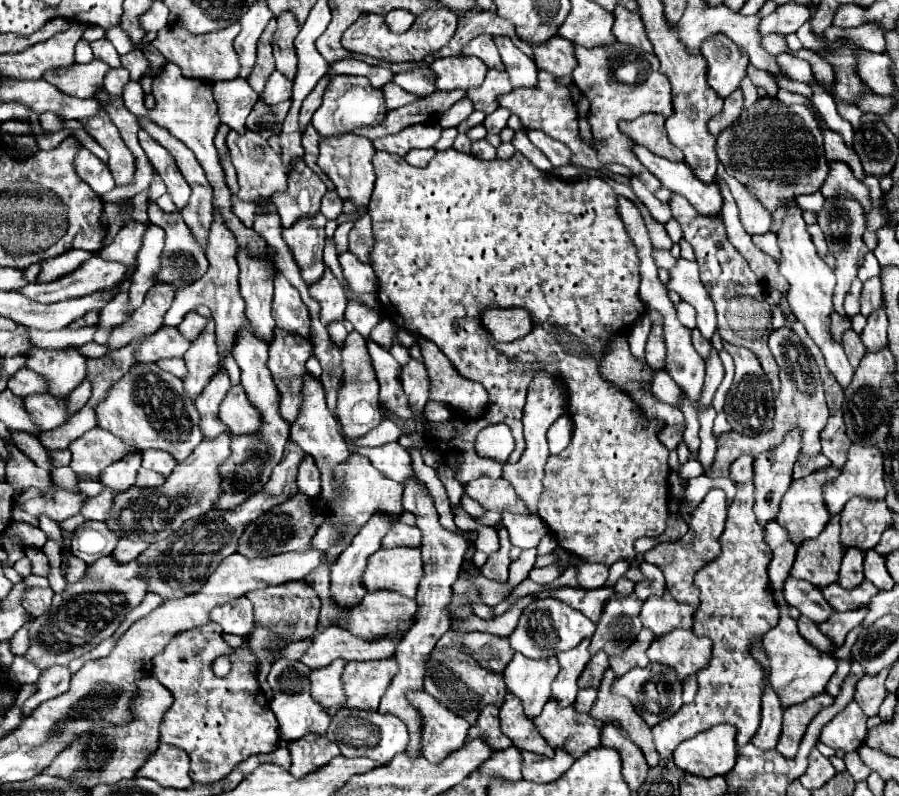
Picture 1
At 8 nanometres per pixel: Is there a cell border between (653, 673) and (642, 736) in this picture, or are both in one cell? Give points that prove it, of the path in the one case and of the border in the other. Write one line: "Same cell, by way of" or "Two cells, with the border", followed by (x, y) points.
Two cells, with the border (617, 677), (612, 686), (612, 692), (625, 696), (630, 700), (636, 712), (642, 716), (648, 726), (652, 727)

